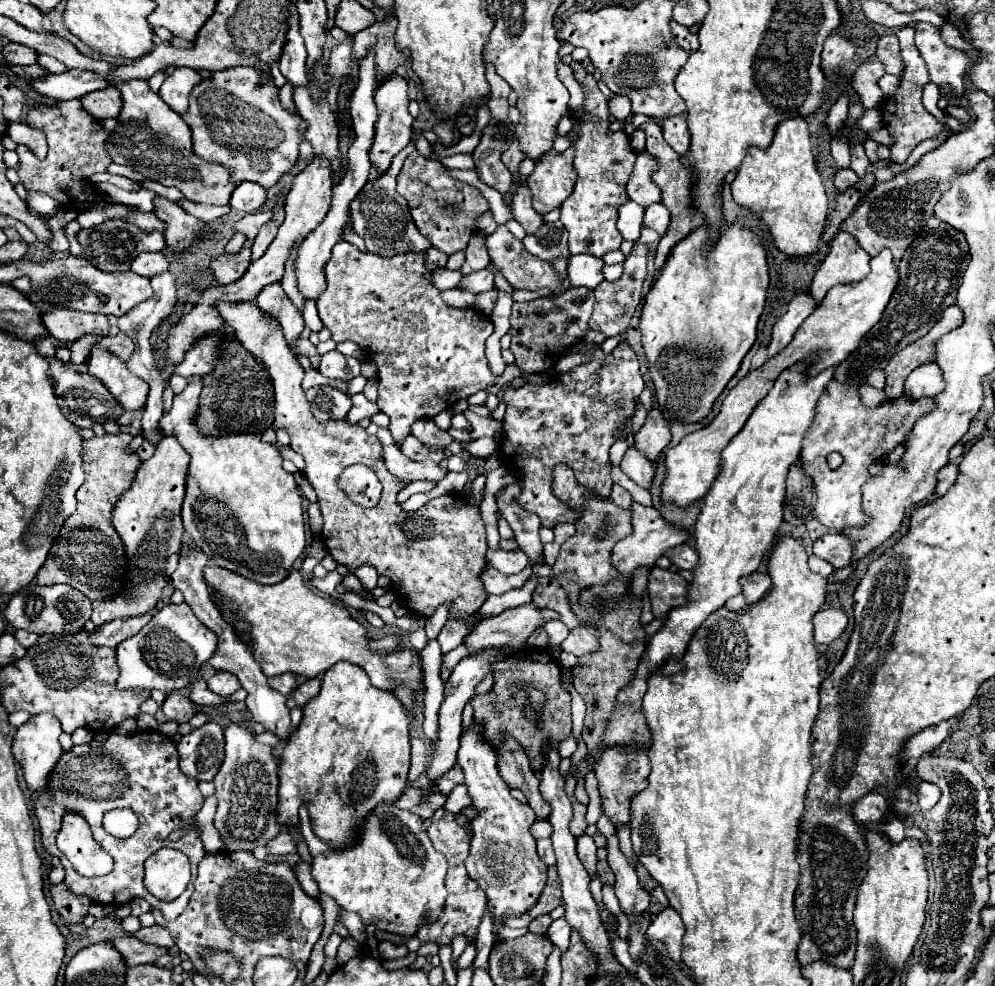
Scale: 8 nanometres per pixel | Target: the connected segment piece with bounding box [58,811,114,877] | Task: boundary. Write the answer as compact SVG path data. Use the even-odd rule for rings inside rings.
M66 811L58 832L58 847L68 857L72 867L84 877L100 877L110 873L112 857L102 851L90 833L86 819L74 811Z

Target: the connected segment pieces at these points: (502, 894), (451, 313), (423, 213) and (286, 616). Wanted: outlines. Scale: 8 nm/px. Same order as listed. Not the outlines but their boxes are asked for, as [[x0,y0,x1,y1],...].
[[458,721,546,943],[316,241,498,447],[396,151,489,255],[204,565,424,693]]

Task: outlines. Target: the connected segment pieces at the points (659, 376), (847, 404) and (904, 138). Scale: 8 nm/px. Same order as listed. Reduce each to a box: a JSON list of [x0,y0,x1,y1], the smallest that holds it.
[[640,225,770,423],[802,381,934,531],[880,27,950,163]]

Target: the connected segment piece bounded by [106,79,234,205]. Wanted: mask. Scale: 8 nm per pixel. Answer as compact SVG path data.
M126 81L114 83L122 93L122 113L118 115L118 127L108 139L108 153L118 165L128 165L146 177L156 179L162 185L178 187L186 199L194 203L228 205L234 191L230 183L230 173L222 165L210 165L194 155L188 125L176 115L154 91L150 91L148 81Z

